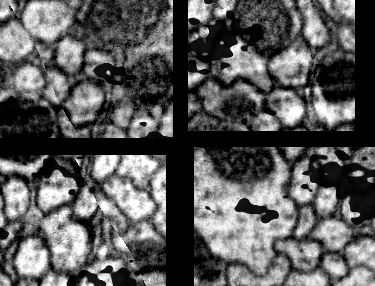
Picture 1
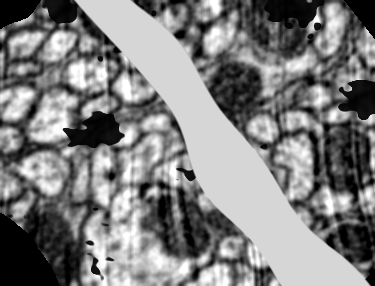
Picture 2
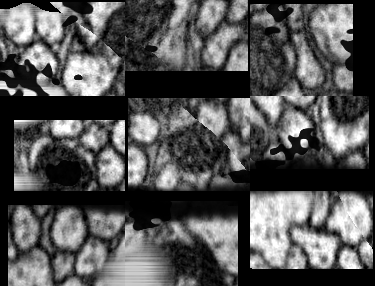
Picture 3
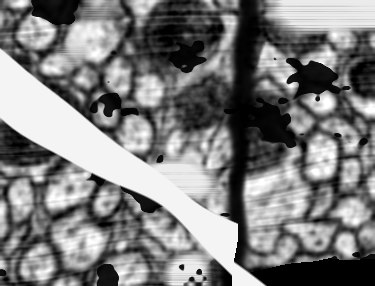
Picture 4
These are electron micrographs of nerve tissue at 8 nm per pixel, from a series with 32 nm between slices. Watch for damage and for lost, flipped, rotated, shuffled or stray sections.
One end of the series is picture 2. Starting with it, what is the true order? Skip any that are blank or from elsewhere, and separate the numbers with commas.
2, 4, 3, 1

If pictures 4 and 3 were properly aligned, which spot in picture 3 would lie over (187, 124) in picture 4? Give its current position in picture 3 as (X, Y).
(181, 162)

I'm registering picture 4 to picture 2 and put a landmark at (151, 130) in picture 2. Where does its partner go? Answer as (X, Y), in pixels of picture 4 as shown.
(178, 152)

